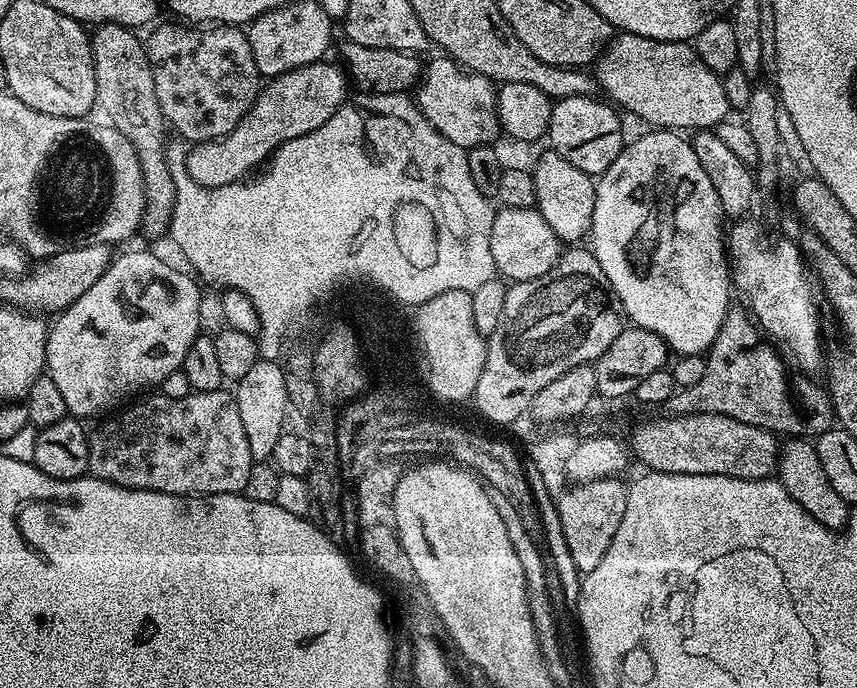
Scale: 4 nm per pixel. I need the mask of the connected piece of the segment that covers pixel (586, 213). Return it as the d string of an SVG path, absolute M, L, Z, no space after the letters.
M545 150L536 160L536 168L531 169L536 191L536 209L546 218L546 226L554 230L554 234L562 242L580 242L592 230L594 218L594 202L596 201L597 181L587 176L578 166L566 162L562 154Z

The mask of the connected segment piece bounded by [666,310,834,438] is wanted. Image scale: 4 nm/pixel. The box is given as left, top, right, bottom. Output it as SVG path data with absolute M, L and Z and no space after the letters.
M729 311L722 322L706 353L706 375L702 382L673 391L666 405L667 411L673 416L726 415L784 438L815 438L833 427L834 413L829 393L804 374L797 378L796 392L792 392L785 357L771 343L756 344L757 325L747 311L739 311Z

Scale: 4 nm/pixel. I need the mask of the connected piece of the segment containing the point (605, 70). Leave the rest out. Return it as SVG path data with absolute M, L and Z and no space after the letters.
M620 32L608 41L607 48L595 61L594 80L604 87L603 95L613 105L619 106L625 113L633 112L640 120L656 130L712 130L717 124L729 119L730 109L726 102L726 90L723 79L698 58L695 47L683 40L651 40L638 34Z

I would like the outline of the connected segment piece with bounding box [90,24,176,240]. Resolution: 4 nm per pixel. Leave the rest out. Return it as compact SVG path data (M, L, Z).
M101 24L91 33L96 104L108 112L107 123L118 129L134 146L144 175L144 213L140 227L143 235L156 240L167 233L174 214L174 178L170 160L164 157L166 121L158 106L154 74L148 61L145 41L135 31L121 24Z

